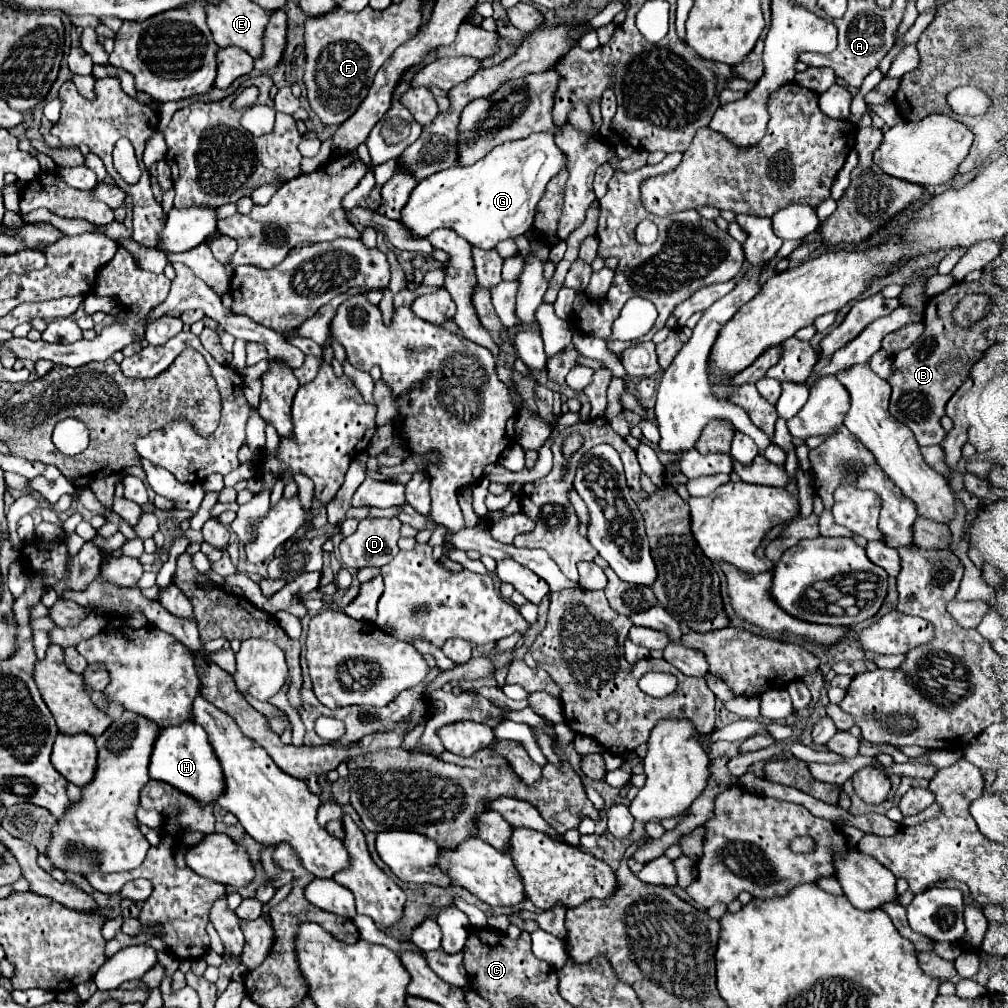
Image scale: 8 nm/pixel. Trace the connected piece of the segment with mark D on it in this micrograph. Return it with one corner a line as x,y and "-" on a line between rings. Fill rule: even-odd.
365,518
365,520
361,520
357,532
343,538
343,542
339,546
343,564
353,570
359,570
365,566
377,566
377,568
385,566
399,552
399,546
397,546
399,528
401,528
401,522
397,518

